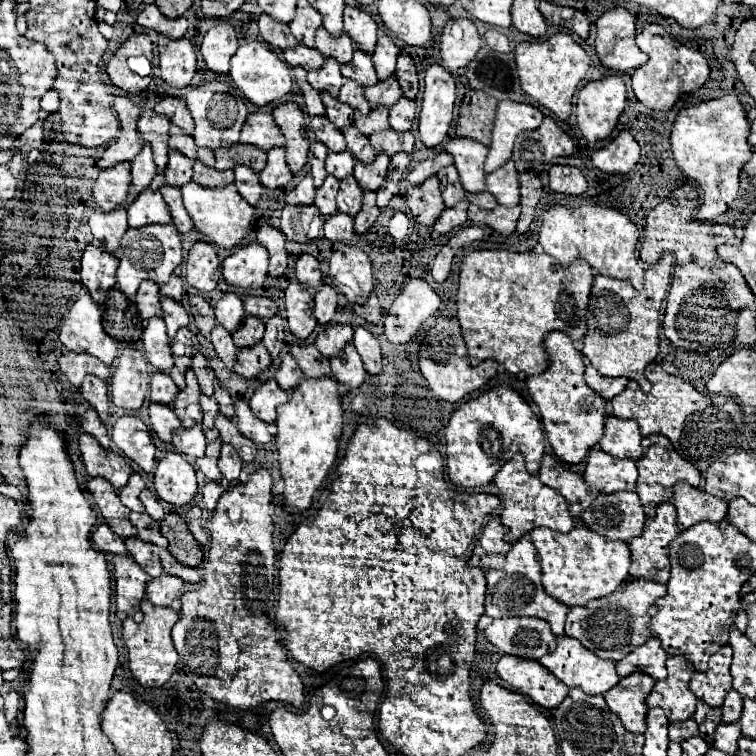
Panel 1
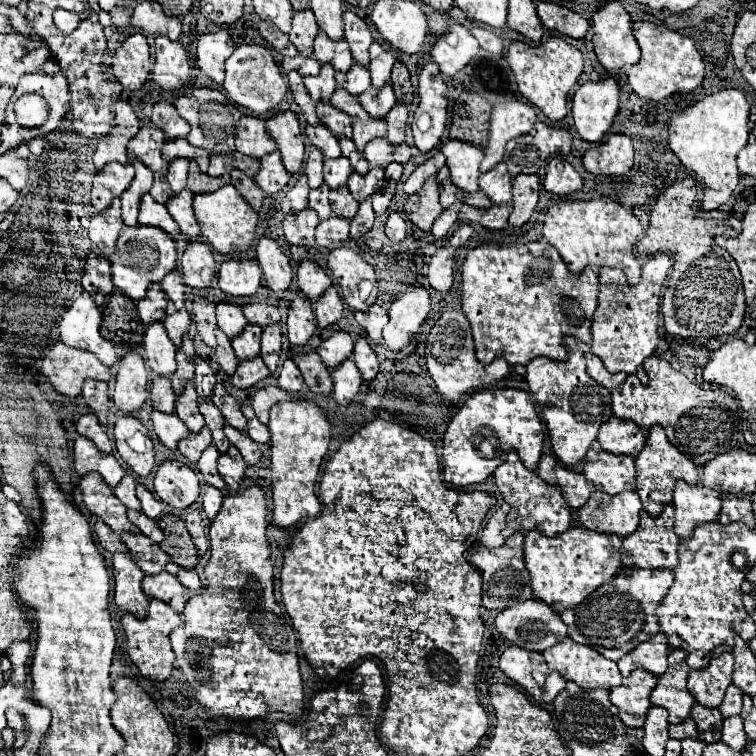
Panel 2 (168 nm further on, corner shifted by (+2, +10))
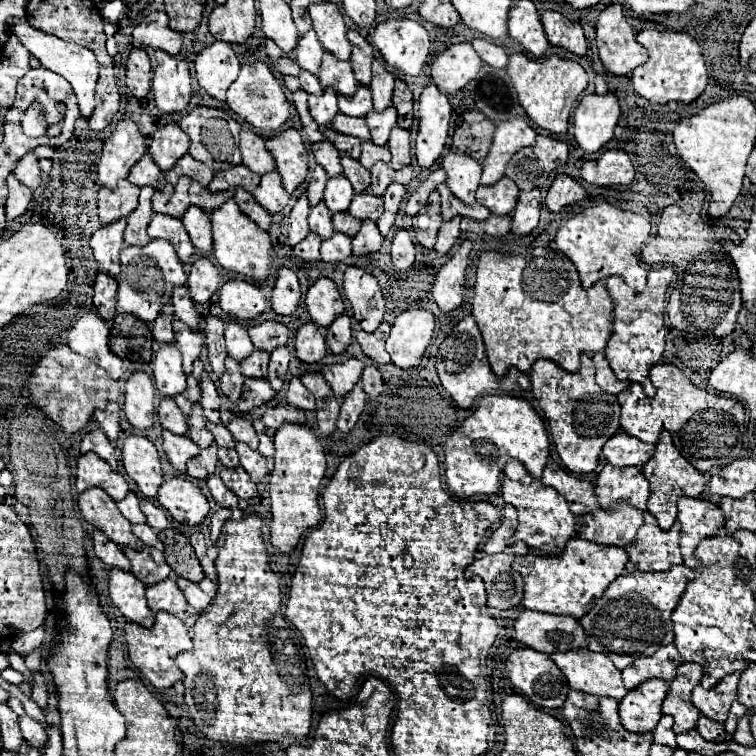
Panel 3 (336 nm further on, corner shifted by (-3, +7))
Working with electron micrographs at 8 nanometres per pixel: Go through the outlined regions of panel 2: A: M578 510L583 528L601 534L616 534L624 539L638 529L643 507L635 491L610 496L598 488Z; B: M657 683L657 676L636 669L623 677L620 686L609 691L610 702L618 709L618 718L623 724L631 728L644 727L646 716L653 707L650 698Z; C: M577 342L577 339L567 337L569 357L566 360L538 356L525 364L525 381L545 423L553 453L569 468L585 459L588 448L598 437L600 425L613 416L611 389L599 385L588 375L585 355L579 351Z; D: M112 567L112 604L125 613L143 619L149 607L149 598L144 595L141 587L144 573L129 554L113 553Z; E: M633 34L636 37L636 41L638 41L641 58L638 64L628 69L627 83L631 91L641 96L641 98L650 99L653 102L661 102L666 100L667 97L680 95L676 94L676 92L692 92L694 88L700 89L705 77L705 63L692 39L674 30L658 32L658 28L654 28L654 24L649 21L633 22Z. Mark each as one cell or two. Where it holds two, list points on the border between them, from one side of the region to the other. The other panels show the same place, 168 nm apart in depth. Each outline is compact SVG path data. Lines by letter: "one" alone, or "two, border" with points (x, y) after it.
A: one
B: one
C: one
D: one
E: one

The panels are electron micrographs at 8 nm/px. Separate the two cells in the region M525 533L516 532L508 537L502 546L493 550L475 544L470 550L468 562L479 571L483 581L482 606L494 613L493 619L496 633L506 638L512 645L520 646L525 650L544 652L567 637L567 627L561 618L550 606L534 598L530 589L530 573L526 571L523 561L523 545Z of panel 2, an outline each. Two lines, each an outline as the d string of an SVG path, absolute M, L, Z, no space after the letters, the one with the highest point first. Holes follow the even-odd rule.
M516 532L513 536L508 537L502 546L493 550L479 544L475 544L470 549L470 556L467 560L482 576L484 590L482 606L491 613L500 613L515 603L534 598L532 589L530 589L530 573L526 571L523 561L524 538L525 533Z
M535 598L515 603L512 607L494 614L493 617L496 617L496 620L493 619L496 633L506 638L512 645L520 646L525 650L542 653L546 648L555 646L562 641L562 638L567 637L567 627L561 614L557 614L550 609L550 606Z

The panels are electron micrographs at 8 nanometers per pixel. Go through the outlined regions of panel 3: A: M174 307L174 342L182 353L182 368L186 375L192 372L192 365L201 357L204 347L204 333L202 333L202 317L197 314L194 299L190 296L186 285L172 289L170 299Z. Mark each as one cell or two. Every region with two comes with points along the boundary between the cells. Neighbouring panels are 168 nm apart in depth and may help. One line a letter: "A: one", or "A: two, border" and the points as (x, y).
A: two, border (175, 317), (178, 317), (192, 328), (200, 329)

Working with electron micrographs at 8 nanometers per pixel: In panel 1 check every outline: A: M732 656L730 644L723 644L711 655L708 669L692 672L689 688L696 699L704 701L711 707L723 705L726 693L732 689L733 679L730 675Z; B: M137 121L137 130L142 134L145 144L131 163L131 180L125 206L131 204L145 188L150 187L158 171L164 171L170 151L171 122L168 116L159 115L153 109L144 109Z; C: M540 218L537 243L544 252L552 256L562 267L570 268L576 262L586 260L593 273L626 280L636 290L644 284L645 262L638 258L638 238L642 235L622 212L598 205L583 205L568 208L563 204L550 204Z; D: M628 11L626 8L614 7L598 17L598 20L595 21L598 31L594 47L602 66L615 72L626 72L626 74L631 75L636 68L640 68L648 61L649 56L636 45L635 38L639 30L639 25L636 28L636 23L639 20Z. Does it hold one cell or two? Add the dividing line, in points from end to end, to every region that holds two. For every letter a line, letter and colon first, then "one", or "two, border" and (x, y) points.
A: one
B: two, border (145, 143), (147, 142), (150, 145), (153, 161), (159, 170)
C: one
D: one

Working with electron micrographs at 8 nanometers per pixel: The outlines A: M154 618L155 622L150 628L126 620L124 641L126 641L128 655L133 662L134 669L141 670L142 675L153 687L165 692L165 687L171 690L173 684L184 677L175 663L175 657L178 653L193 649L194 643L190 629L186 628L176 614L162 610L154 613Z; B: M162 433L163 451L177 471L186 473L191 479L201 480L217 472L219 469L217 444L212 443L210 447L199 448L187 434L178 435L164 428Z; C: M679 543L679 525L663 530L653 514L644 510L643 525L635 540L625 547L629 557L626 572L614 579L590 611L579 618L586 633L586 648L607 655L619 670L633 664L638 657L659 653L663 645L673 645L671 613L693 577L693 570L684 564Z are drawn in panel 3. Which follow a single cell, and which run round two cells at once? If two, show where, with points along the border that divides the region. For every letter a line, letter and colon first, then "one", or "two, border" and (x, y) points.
A: one
B: two, border (201, 448), (196, 455), (191, 456), (186, 461), (186, 472)
C: two, border (683, 564), (671, 566), (667, 570), (635, 570), (626, 572)

